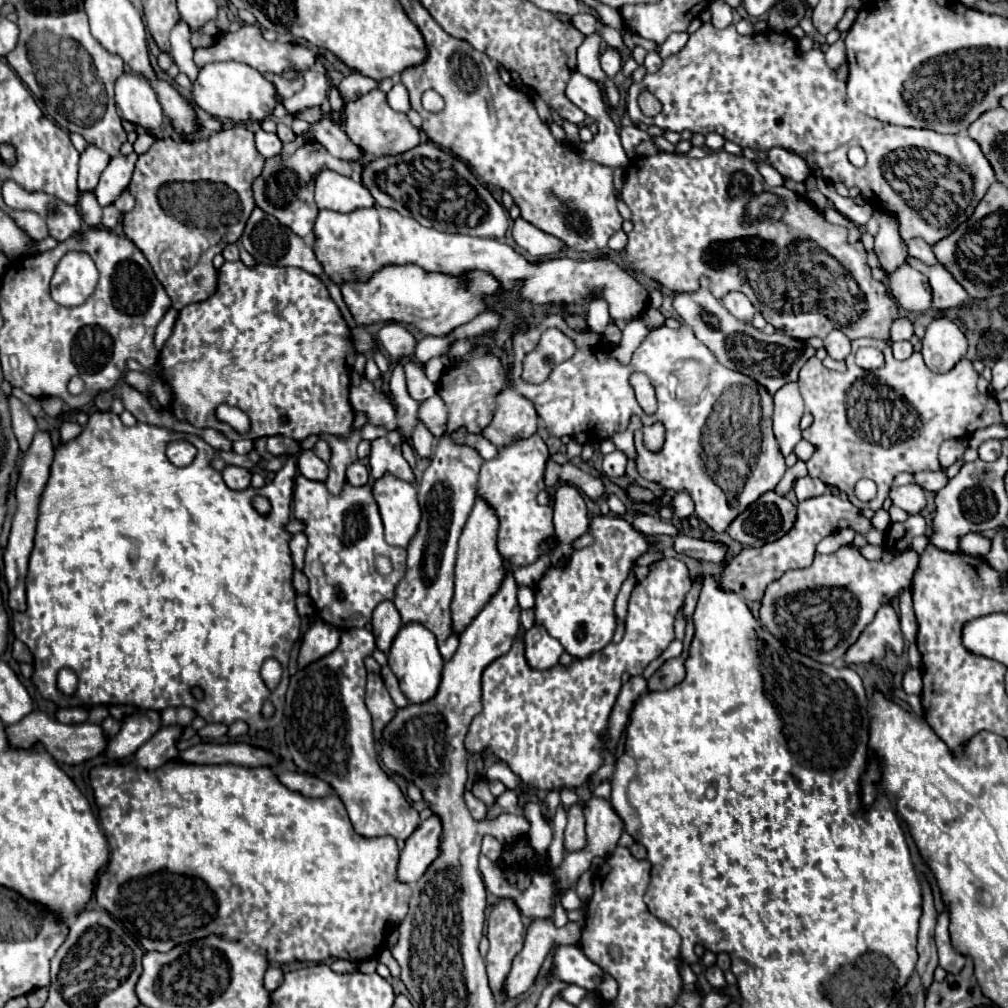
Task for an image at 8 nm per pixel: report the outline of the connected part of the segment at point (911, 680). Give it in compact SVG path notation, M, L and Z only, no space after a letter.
M909 669L903 677L903 691L907 695L921 695L923 691L923 675L921 669Z

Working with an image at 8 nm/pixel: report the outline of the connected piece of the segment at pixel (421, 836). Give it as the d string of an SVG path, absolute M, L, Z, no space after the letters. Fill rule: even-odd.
M439 815L425 819L419 829L405 841L397 877L403 883L415 883L441 853L443 823Z

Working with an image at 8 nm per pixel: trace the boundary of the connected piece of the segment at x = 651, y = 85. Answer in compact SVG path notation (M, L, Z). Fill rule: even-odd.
M703 23L689 37L687 45L679 53L663 59L663 67L657 73L645 75L641 83L637 85L633 83L629 87L627 113L633 119L633 123L657 125L667 131L681 133L683 129L687 129L691 133L701 133L701 135L719 133L727 141L733 141L741 147L751 147L757 153L765 153L771 147L785 147L789 151L795 151L809 165L817 163L823 175L831 179L833 183L843 181L847 187L857 187L863 199L873 197L879 209L895 215L899 221L901 233L905 233L905 237L901 237L903 241L921 237L929 245L935 245L937 241L953 233L969 215L973 215L977 203L983 199L985 191L995 181L995 171L991 163L987 161L987 157L983 155L983 151L979 149L977 141L973 141L965 131L955 133L955 135L943 135L931 129L897 127L897 125L881 123L879 119L867 117L865 113L859 113L851 105L847 105L845 83L837 81L833 69L825 65L823 53L819 49L811 49L805 55L799 55L795 51L797 51L797 43L789 35L765 31L765 33L753 33L749 37L741 37L735 31L735 25L729 25L717 31L711 23ZM641 91L653 93L663 103L663 111L657 117L645 117L641 113L637 105L637 97ZM851 145L861 145L865 149L867 153L865 167L857 169L847 161L847 149Z

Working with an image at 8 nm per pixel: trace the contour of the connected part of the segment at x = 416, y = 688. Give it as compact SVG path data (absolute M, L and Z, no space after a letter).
M409 623L403 625L397 637L393 639L391 651L389 651L389 667L393 669L395 677L399 679L399 687L403 695L411 703L425 703L437 695L439 683L441 683L441 673L443 673L443 659L435 643L435 635L419 625L419 623Z

